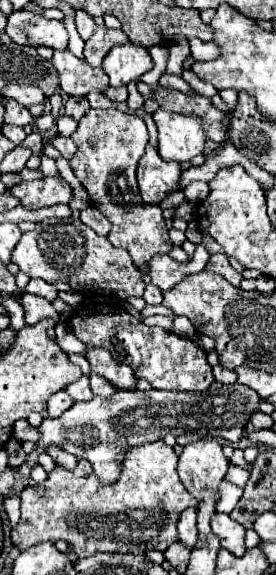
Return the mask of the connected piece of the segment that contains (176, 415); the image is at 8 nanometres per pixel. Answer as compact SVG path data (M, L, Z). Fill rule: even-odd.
M234 383L234 385L214 385L206 393L174 393L174 391L118 391L112 397L96 397L96 401L74 403L70 411L58 419L44 419L40 425L42 439L36 443L36 449L28 454L27 461L18 467L22 477L30 477L32 467L38 463L41 450L46 445L66 447L68 453L84 457L92 463L104 485L114 483L122 473L122 461L128 449L158 441L164 435L172 433L174 437L184 433L198 433L200 437L218 437L226 441L240 441L244 425L250 415L258 411L260 397L254 389ZM84 435L88 441L84 443Z

